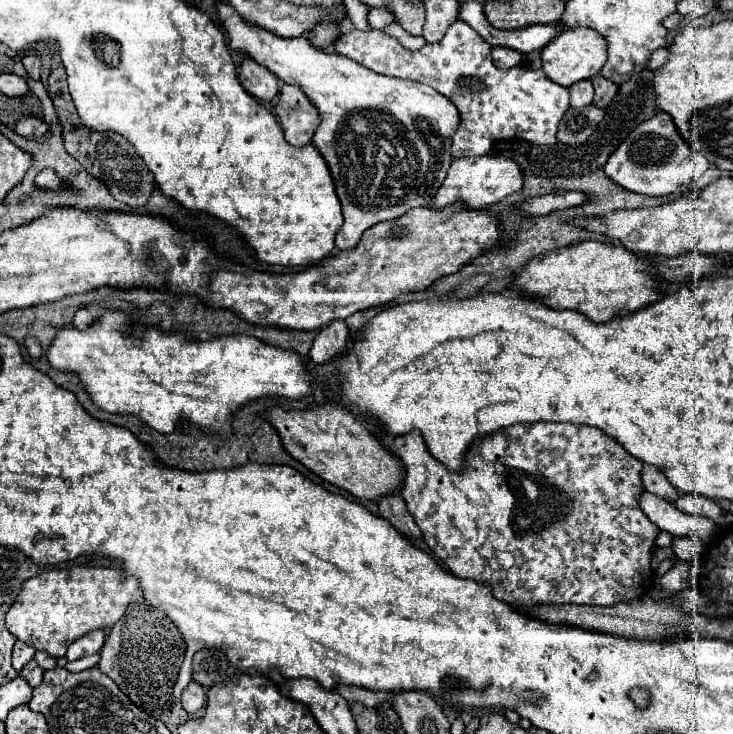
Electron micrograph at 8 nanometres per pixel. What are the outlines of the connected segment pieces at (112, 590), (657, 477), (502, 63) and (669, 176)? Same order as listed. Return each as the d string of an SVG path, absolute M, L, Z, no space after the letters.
M76 565L70 569L52 569L44 571L32 579L26 579L22 583L22 589L12 603L12 607L6 613L6 627L14 637L20 641L28 643L30 647L38 651L46 651L52 657L62 657L72 641L78 637L96 631L96 629L112 629L112 625L124 615L126 607L132 601L132 595L136 591L136 579L126 577L122 579L122 571L116 567L86 567L86 565Z
M644 465L644 471L642 471L642 481L644 481L644 487L648 493L654 493L670 503L676 501L676 497L680 497L680 493L676 491L676 487L672 487L668 483L668 479L664 477L664 473L660 469L654 469L652 465Z
M492 47L492 61L498 67L508 69L512 65L518 65L522 61L522 55L516 49L510 49L510 47Z
M656 113L652 119L640 123L620 143L604 165L604 171L612 181L628 191L642 195L670 195L686 191L688 185L702 177L708 167L708 159L692 151L692 147L680 137L676 125L672 125L672 117L668 117L668 113Z

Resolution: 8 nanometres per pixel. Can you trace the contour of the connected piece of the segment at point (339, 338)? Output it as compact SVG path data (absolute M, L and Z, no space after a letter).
M332 321L322 327L310 349L310 361L320 365L348 349L348 327L344 321Z

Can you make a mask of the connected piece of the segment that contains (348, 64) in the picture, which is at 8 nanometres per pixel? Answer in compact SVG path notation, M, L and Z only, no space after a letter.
M222 3L218 5L218 21L230 35L232 49L244 51L248 57L256 59L260 65L268 67L284 83L292 83L304 91L304 95L318 109L320 125L314 133L312 143L320 149L326 159L330 173L336 183L336 195L342 203L344 225L336 233L336 247L340 251L354 249L364 235L364 231L380 221L396 219L414 207L434 207L436 189L444 183L448 169L452 165L452 133L460 125L460 113L448 97L430 89L422 83L392 79L386 75L372 73L364 65L356 65L346 57L320 51L310 45L306 37L282 39L276 37L236 15L236 11Z

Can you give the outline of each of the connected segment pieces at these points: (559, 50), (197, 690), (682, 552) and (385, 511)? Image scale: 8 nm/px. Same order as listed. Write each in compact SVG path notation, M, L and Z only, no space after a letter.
M576 27L576 29L566 29L562 31L556 39L552 39L544 49L542 49L542 69L544 73L564 85L570 87L572 83L580 81L580 79L588 79L588 77L596 77L606 61L606 41L600 33L592 31L592 29L584 29L584 27Z
M190 681L188 687L182 691L182 707L188 715L194 715L198 709L202 709L206 703L206 695L202 685L196 685L196 681Z
M674 537L672 549L674 549L674 553L676 553L678 559L682 559L682 561L692 561L692 559L700 553L702 545L700 545L698 539L692 539L692 537L678 537L678 539Z
M400 495L382 497L382 499L378 499L378 505L380 505L380 515L384 519L388 519L404 537L408 537L412 541L422 539L422 533L420 533L416 521L412 519L412 515L408 513L404 499Z

